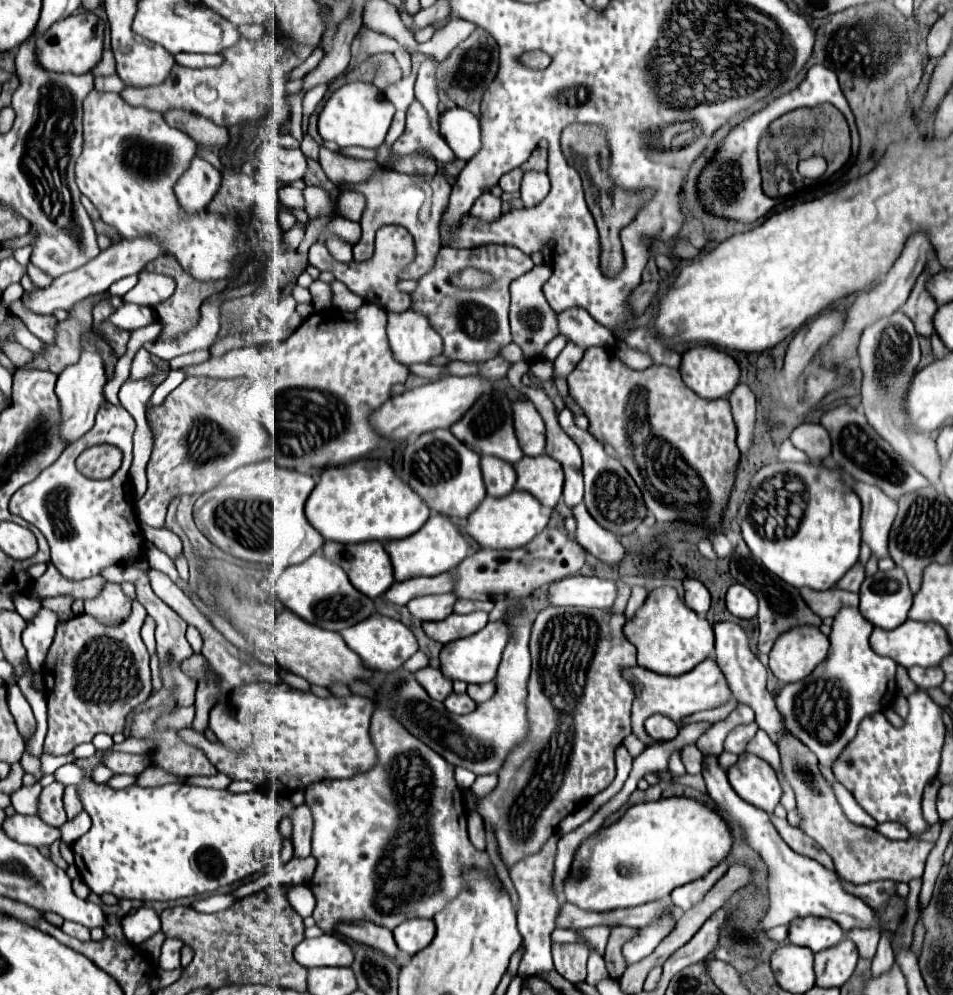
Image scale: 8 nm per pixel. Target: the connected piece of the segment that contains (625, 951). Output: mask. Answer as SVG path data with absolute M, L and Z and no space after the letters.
M667 916L667 918L657 920L655 924L639 930L639 934L635 938L631 938L629 942L625 942L621 948L625 964L629 966L629 964L635 964L635 962L647 958L655 950L655 946L671 932L673 924L675 924L675 920Z

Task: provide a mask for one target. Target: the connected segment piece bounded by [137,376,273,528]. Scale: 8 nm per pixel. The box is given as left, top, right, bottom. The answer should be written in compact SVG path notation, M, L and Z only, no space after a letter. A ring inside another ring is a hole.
M205 376L185 378L163 404L147 410L153 432L153 454L147 464L147 492L139 498L139 520L163 528L169 502L181 494L203 494L215 488L229 472L273 456L273 436L253 414L267 414L257 398L269 398L269 388L259 388L247 378L215 380ZM163 470L163 480L155 480Z

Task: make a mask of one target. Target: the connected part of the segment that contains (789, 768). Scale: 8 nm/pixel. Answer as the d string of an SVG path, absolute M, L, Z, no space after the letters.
M791 734L779 742L779 754L781 754L781 764L783 772L789 780L789 784L795 790L797 796L797 808L801 812L803 824L801 830L811 836L831 858L835 864L837 874L851 884L867 884L873 880L897 880L897 882L909 882L913 878L923 876L925 860L933 848L931 842L919 840L919 838L909 838L905 842L895 842L885 836L881 836L873 828L857 826L847 820L843 814L831 786L825 782L817 768L817 756L805 748L797 738Z

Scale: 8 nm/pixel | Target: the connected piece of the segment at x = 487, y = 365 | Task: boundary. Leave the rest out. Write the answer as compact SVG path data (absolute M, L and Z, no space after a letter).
M495 356L495 358L479 364L479 374L489 380L497 380L497 378L503 378L509 368L511 368L511 362L507 362L501 356Z

